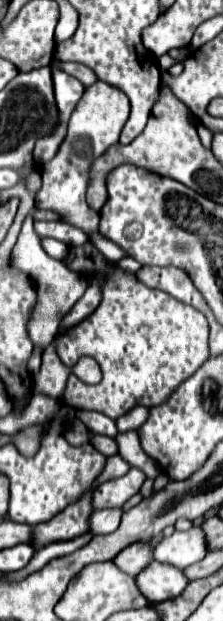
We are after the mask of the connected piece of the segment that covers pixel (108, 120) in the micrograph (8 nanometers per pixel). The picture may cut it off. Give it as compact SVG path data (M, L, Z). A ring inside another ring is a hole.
M98 80L90 88L86 88L84 98L78 102L76 110L72 112L66 138L62 140L56 156L48 160L42 168L44 184L40 194L36 196L38 208L50 208L54 212L60 212L64 222L80 226L84 232L92 232L98 228L98 220L100 220L98 212L92 210L86 202L86 190L90 186L90 166L110 146L118 144L122 126L128 120L128 112L130 112L128 98L114 86L108 86L106 82Z

